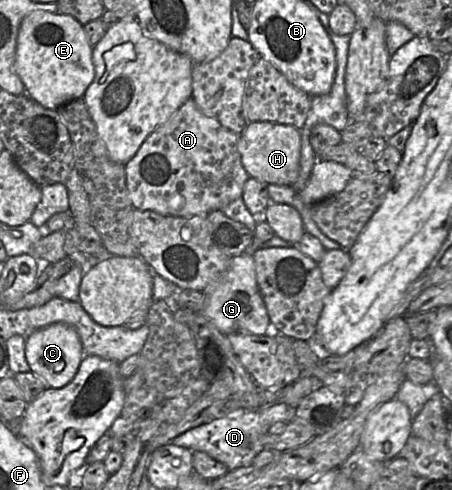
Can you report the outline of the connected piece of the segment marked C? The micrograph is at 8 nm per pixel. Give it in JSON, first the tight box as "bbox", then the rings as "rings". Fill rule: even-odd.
{"bbox":[25,323,84,388],"rings":[[[53,323],[25,338],[25,357],[30,371],[45,381],[50,388],[69,384],[78,372],[84,350],[77,331],[64,323]]]}

